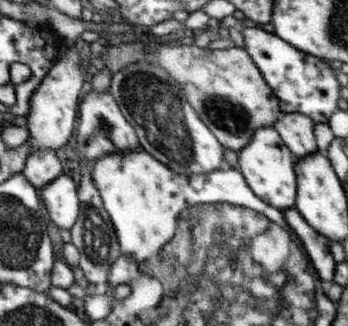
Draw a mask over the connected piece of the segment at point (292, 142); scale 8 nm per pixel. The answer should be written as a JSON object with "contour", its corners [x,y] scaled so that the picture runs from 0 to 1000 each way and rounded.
{"contour":[[[810,347],[787,377],[787,393],[813,423],[816,442],[853,488],[914,463],[902,417],[908,377],[868,347]]]}

